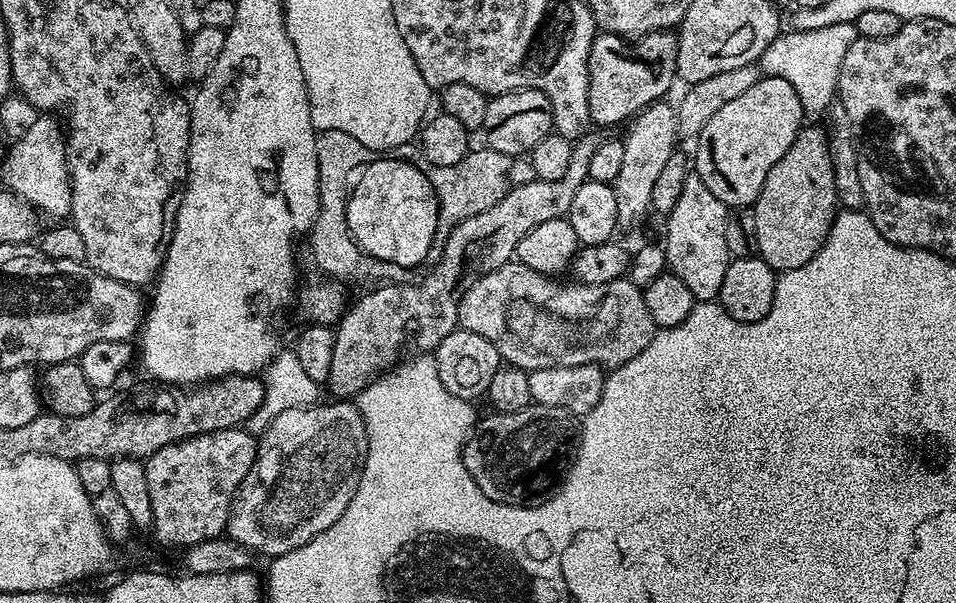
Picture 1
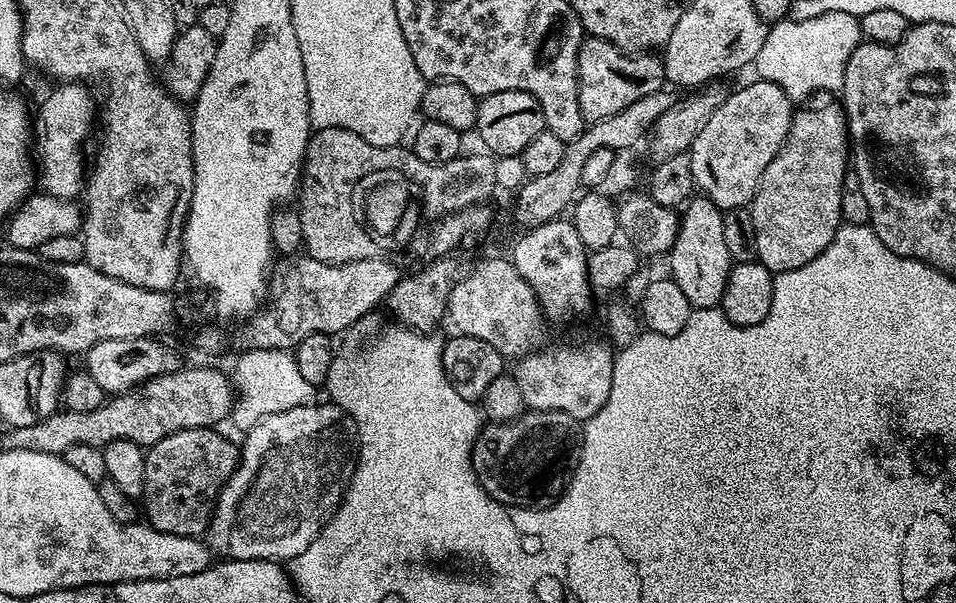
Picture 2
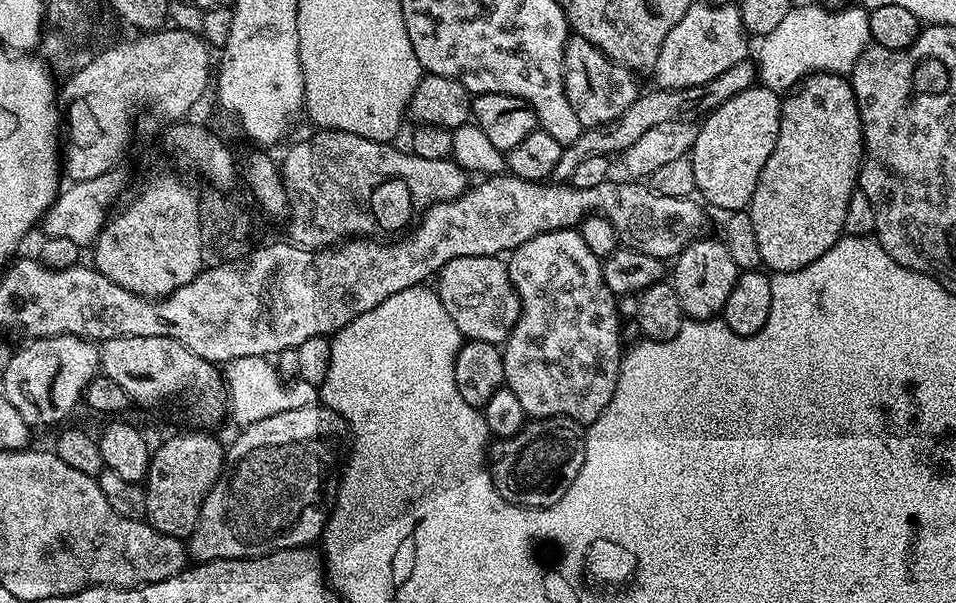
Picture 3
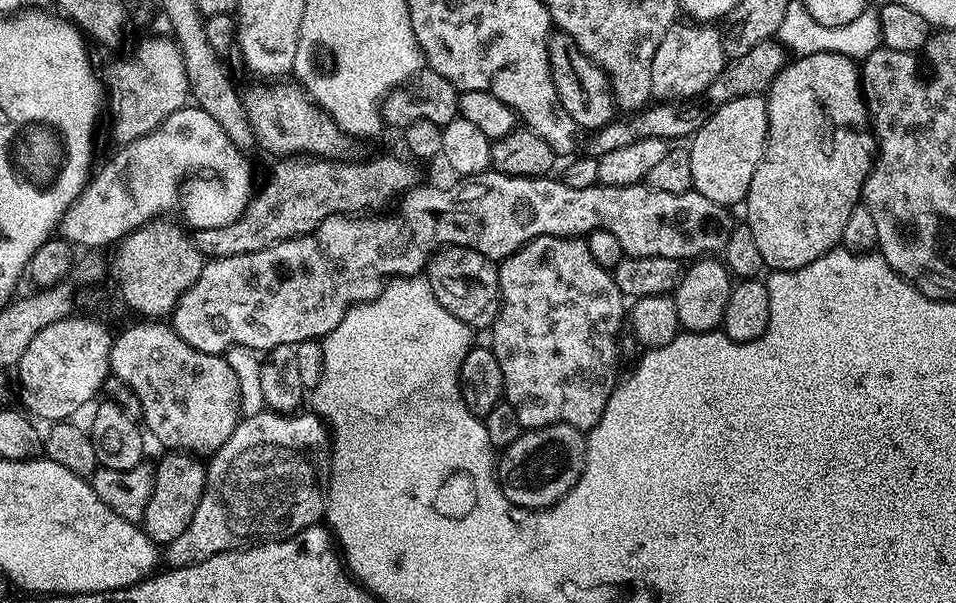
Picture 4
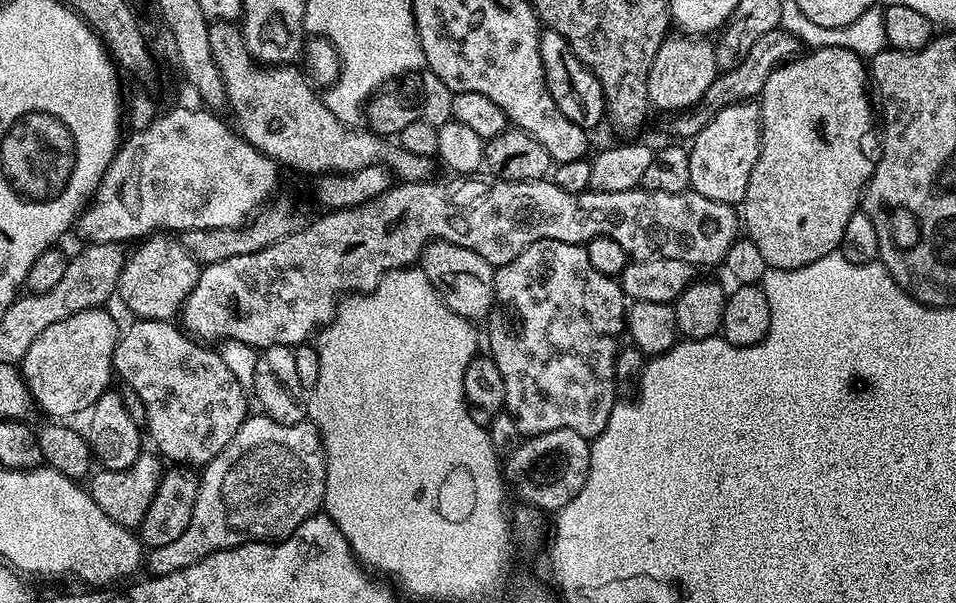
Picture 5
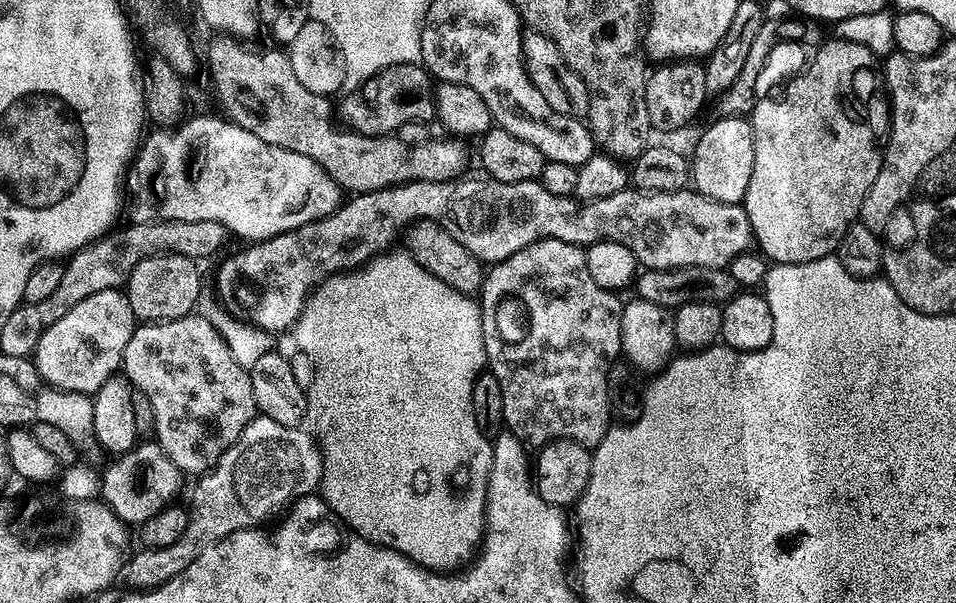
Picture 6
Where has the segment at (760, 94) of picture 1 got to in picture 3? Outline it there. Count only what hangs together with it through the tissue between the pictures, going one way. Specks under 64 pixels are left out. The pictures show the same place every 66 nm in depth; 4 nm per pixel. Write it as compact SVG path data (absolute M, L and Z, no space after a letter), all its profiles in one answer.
M753 86L742 90L742 94L734 94L734 98L722 102L722 106L711 109L697 127L696 141L690 153L690 159L694 166L696 192L709 205L712 203L714 207L721 208L721 213L739 212L747 209L751 204L752 195L758 186L758 178L778 142L781 103L781 97L770 91L769 88Z

